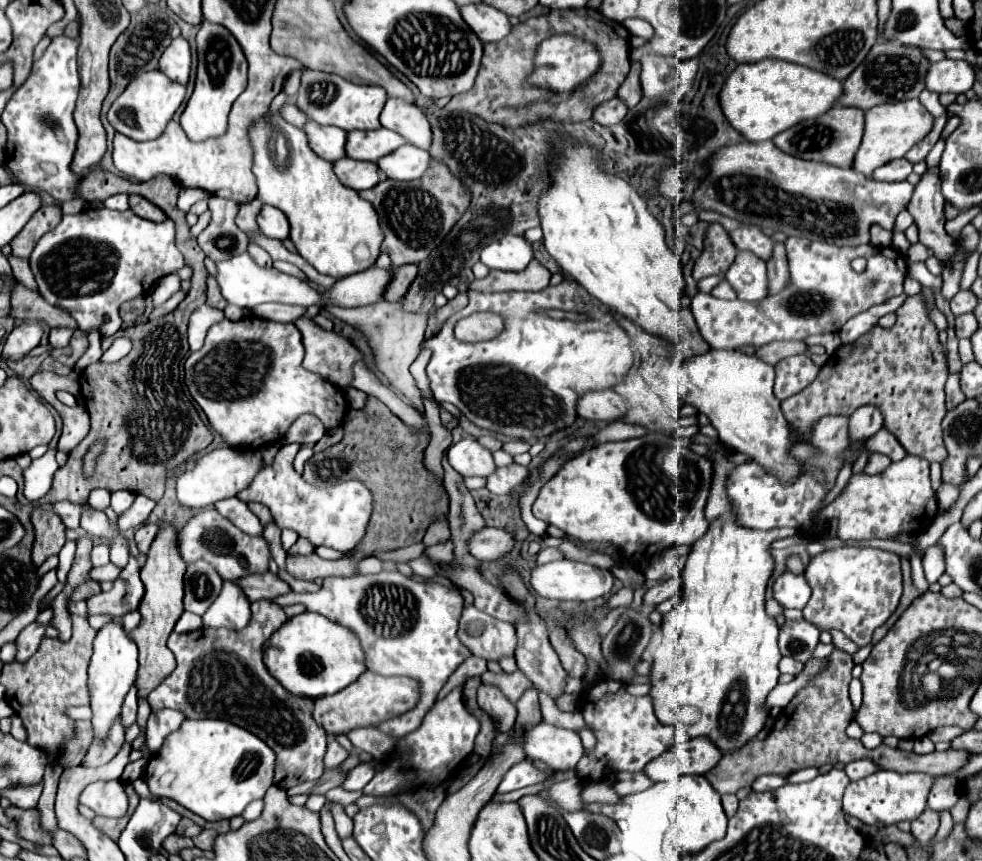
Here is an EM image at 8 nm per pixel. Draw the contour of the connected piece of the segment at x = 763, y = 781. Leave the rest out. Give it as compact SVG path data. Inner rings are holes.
M761 775L753 783L753 791L769 791L769 789L777 789L777 787L781 787L785 783L787 781L781 775Z

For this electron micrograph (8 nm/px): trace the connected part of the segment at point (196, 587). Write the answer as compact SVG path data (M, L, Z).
M205 561L187 565L185 573L185 609L203 615L209 605L217 599L223 579Z

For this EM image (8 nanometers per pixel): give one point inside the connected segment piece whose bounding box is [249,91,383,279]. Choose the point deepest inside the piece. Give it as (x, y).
(333, 228)

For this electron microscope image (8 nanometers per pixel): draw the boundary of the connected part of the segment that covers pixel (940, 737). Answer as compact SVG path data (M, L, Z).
M939 727L939 729L935 729L935 731L931 731L931 741L933 743L937 743L937 741L951 741L953 737L957 737L957 735L961 735L963 731L959 729L959 727Z

